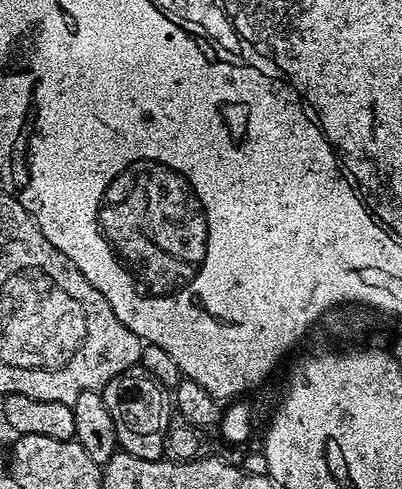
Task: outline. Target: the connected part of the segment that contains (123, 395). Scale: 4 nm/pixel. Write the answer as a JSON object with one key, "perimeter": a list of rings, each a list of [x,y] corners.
{"perimeter":[[[140,366],[123,370],[123,374],[115,374],[111,382],[100,389],[103,402],[107,402],[107,411],[111,413],[111,422],[115,422],[115,434],[120,451],[144,460],[159,460],[165,456],[165,431],[171,415],[170,393],[147,370]]]}

